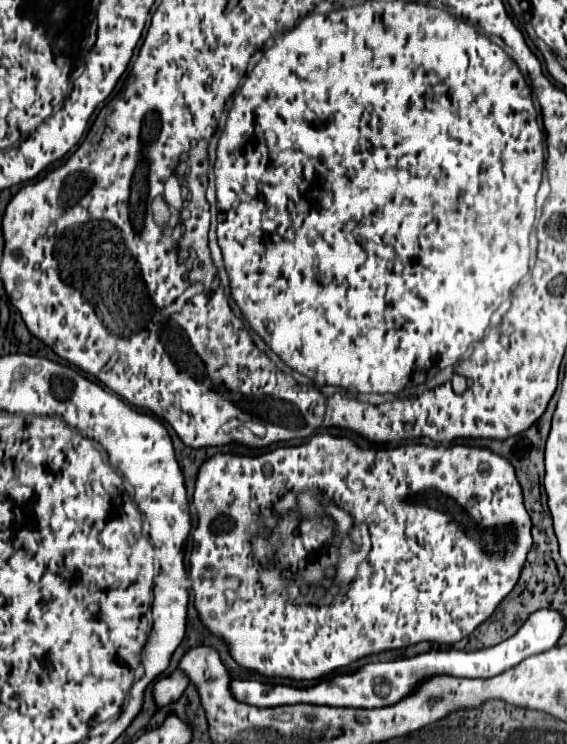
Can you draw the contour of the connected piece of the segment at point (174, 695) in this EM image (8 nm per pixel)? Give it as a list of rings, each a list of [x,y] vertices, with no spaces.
[[[178,669],[172,675],[168,675],[164,679],[158,679],[154,683],[154,689],[152,689],[154,705],[156,707],[164,707],[164,705],[176,701],[186,687],[188,687],[188,677],[182,671],[178,671]]]

